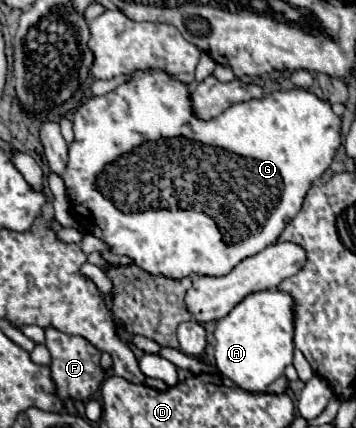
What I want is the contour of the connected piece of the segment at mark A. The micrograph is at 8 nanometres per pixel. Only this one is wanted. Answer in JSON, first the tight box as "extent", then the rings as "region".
{"extent":[214,289,292,393],"region":[[[274,289],[248,295],[216,325],[214,357],[218,371],[244,391],[264,393],[292,363],[292,331],[292,297],[288,293]]]}

